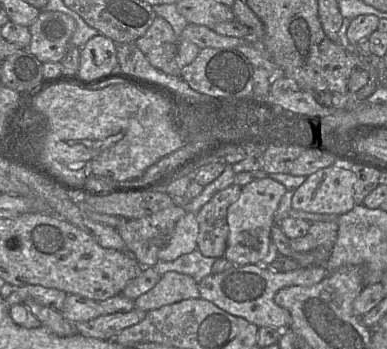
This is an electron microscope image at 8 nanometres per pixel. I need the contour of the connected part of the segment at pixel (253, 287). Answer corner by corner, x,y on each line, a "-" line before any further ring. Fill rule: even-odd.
234,265
222,273
210,274
198,283
200,298
207,300
223,311
247,320
257,327
273,327
277,330
289,329
292,318
286,309
274,301
275,294
282,288
291,286
312,286
328,275
325,266
299,267
295,271
275,272
262,265

